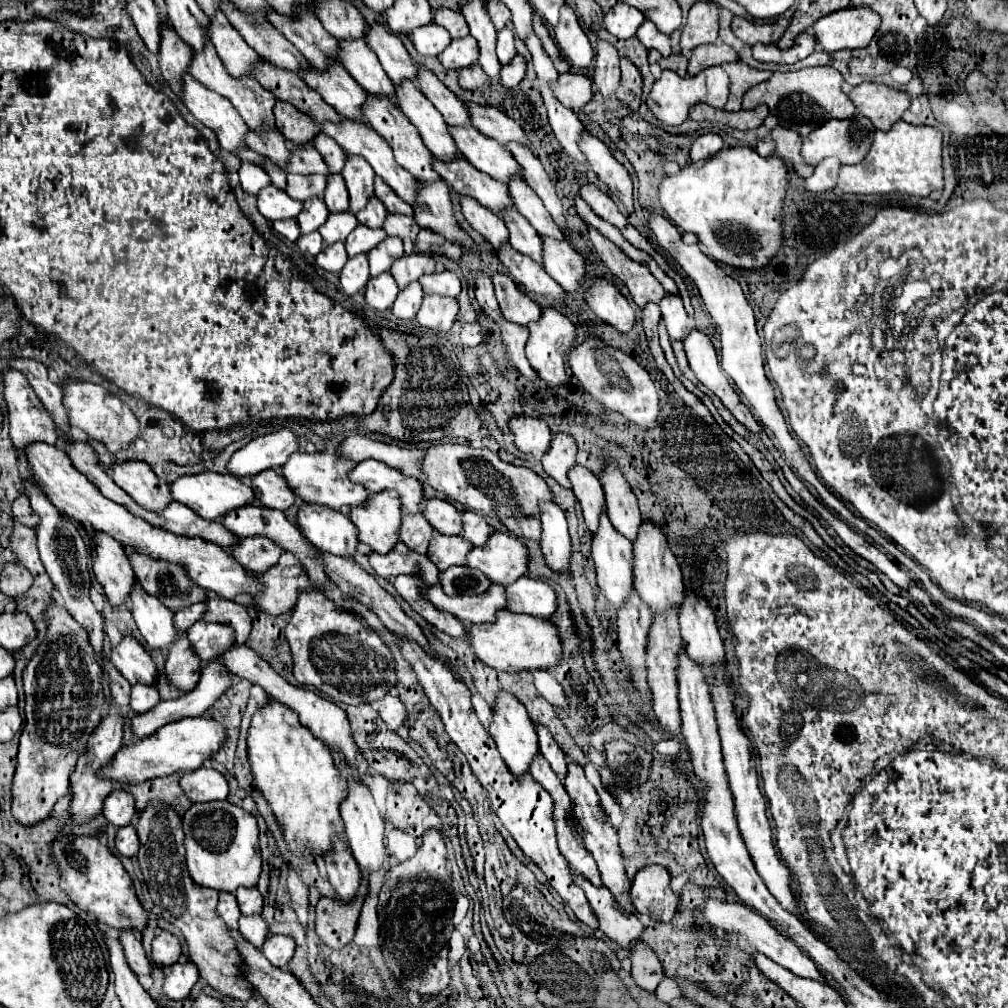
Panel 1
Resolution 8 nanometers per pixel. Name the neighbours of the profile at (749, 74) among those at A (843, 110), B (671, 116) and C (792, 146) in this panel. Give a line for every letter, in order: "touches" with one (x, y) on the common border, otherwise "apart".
A: touches (754, 86)
B: touches (728, 85)
C: apart

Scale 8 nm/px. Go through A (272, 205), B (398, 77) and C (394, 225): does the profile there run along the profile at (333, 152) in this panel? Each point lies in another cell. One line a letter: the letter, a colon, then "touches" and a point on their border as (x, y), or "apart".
A: apart
B: apart
C: apart

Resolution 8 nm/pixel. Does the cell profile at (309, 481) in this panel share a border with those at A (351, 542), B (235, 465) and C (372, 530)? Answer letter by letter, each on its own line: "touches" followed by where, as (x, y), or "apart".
A: touches (322, 504)
B: touches (289, 456)
C: touches (360, 504)

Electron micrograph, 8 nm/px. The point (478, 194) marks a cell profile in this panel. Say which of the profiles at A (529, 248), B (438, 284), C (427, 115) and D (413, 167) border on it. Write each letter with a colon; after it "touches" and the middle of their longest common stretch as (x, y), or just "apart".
A: touches (507, 209)
B: apart
C: touches (443, 160)
D: touches (434, 167)

